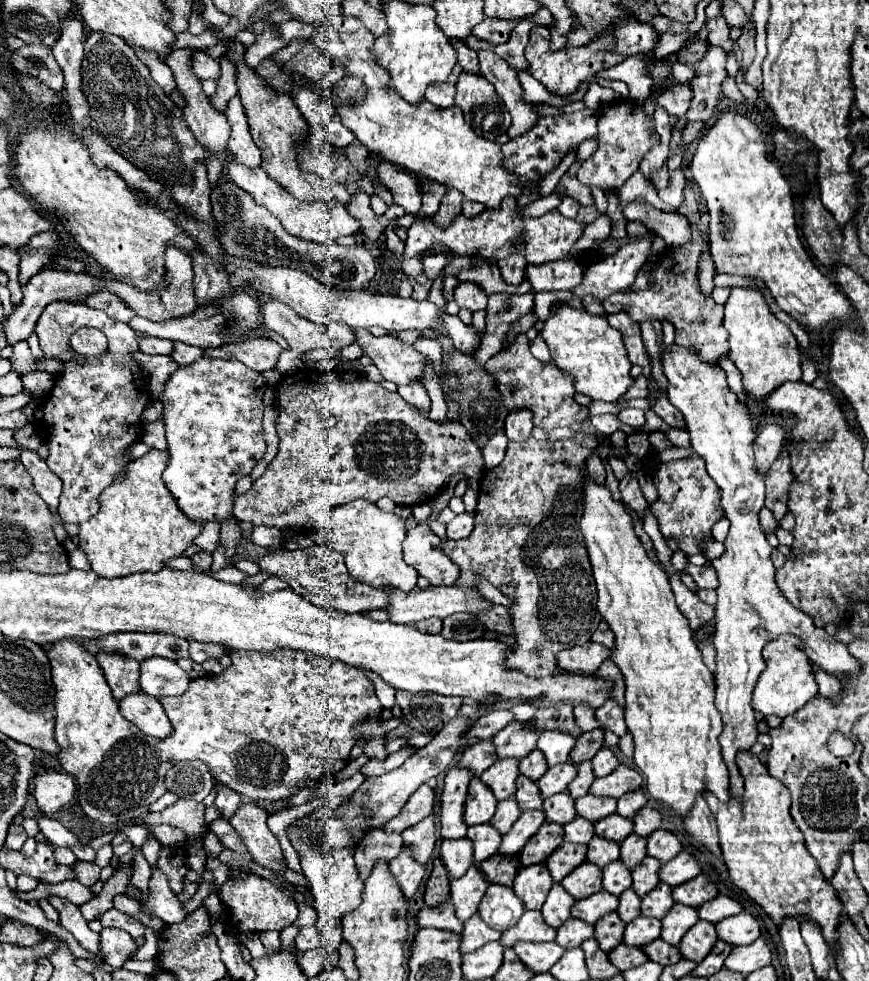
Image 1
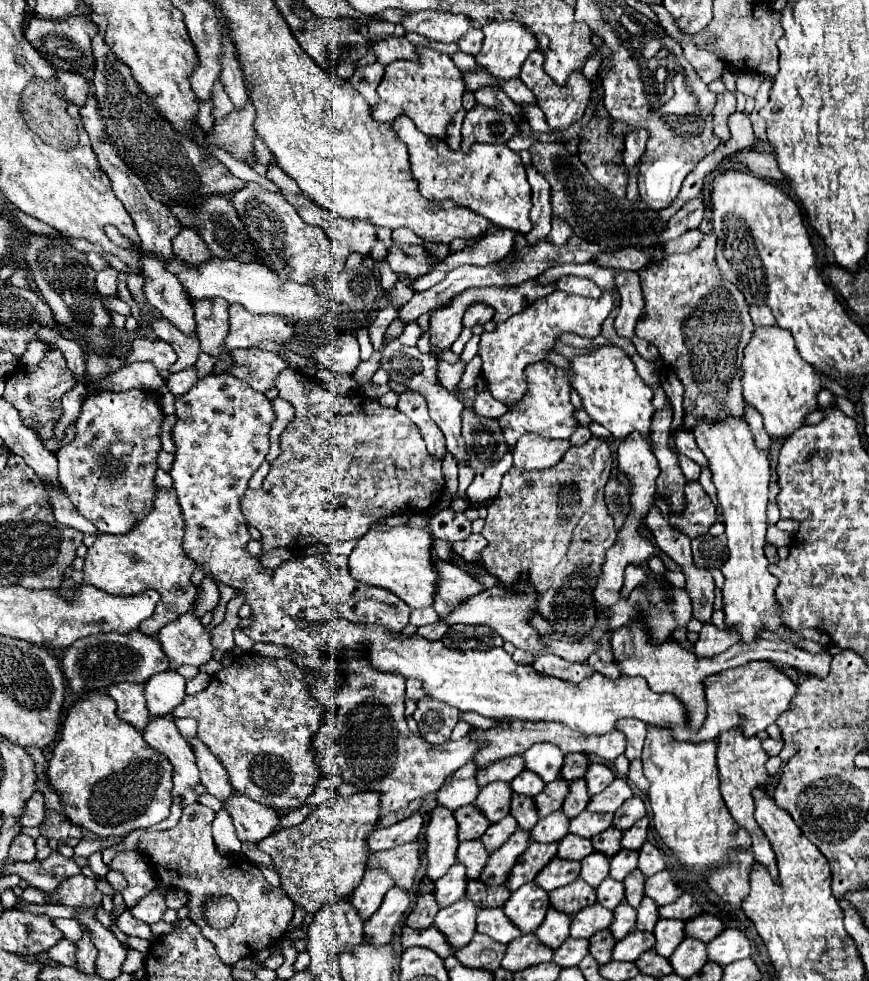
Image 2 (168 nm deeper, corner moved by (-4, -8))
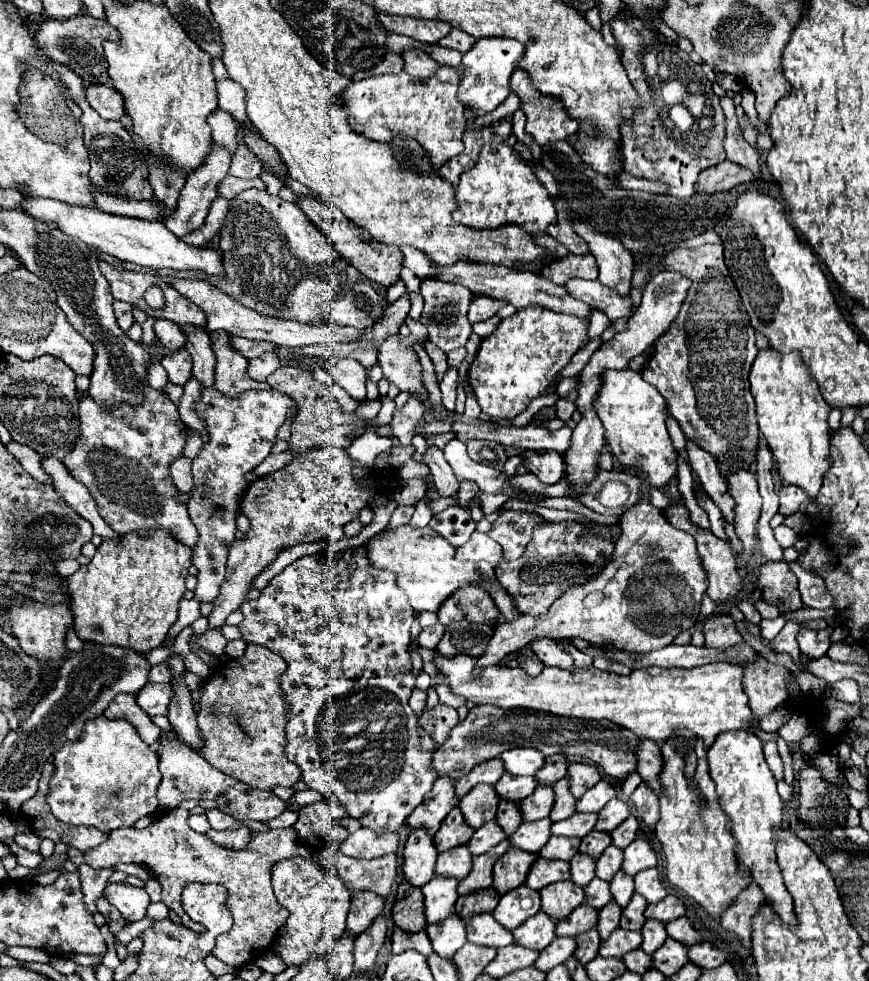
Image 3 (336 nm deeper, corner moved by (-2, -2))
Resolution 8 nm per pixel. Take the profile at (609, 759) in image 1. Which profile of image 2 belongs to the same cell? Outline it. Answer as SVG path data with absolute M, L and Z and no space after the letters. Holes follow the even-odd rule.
M590 764L584 778L588 782L588 792L594 796L614 780L614 772L606 764Z

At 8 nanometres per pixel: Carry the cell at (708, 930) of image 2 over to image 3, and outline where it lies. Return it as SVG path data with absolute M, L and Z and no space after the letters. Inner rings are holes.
M678 918L678 920L672 920L666 924L666 934L676 940L676 942L682 942L684 946L694 946L702 940L702 936L692 928L690 920L688 918Z

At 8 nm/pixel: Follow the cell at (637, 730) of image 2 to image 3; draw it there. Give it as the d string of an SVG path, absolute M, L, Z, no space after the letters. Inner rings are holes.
M642 738L640 744L638 744L636 758L638 758L638 774L654 790L654 794L660 796L662 794L662 786L658 782L658 774L662 770L662 752L660 752L660 746L654 740Z

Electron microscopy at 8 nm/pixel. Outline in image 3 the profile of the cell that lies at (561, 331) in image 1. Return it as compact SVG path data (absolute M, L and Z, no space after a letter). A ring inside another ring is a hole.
M604 372L604 384L594 408L606 430L606 444L620 466L636 468L638 474L644 474L648 484L658 490L664 490L678 476L678 454L666 428L666 402L654 386L640 378L638 372Z

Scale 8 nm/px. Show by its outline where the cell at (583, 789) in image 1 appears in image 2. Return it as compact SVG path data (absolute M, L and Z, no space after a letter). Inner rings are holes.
M580 778L580 780L576 780L576 782L570 782L570 794L566 796L562 810L564 810L564 814L566 814L568 818L574 818L574 816L578 816L578 814L586 808L588 800L590 800L590 794L588 794L588 790L586 790L584 778Z

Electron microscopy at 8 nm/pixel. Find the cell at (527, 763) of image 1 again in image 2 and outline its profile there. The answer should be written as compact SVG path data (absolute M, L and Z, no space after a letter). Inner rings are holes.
M528 770L520 772L520 776L516 776L516 778L510 782L512 790L518 792L518 794L526 794L526 796L530 796L530 798L538 796L538 794L544 790L544 780L540 780L540 776L534 776L534 774L536 774L536 772L528 772Z

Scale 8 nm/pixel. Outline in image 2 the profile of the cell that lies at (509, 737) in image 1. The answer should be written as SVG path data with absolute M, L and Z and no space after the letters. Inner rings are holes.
M508 756L508 760L496 760L496 764L490 764L488 768L478 770L476 778L478 784L486 786L492 780L506 780L510 782L512 778L516 778L520 772L524 770L524 756Z

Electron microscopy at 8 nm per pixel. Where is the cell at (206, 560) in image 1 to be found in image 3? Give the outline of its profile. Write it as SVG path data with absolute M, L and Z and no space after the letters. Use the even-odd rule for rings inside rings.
M166 662L154 666L148 674L148 684L168 684L172 678L170 678L170 670L166 666Z

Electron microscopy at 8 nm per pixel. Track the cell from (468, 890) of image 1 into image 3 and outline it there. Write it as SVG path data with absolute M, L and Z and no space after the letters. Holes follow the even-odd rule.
M456 914L448 916L436 926L428 926L426 932L434 946L434 952L446 960L450 960L456 950L466 944L466 924Z

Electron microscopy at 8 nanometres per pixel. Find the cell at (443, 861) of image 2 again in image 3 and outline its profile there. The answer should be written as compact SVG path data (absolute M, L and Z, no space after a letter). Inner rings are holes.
M424 828L412 830L406 846L404 846L404 862L402 872L406 882L416 888L422 888L430 878L434 878L434 862L438 858L434 836L430 836Z

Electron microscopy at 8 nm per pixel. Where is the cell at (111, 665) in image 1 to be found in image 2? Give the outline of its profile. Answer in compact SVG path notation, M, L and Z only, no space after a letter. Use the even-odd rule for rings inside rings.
M112 684L112 688L108 688L108 694L118 704L118 718L122 718L138 730L142 730L148 724L150 716L144 700L144 684Z

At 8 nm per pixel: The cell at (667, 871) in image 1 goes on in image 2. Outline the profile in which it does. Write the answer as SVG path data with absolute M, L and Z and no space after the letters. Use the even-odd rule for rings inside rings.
M664 870L664 872L656 874L656 876L646 878L644 890L646 890L646 896L650 896L652 900L656 900L658 906L670 904L670 902L678 900L680 894L684 894L684 888L674 882L670 870Z

